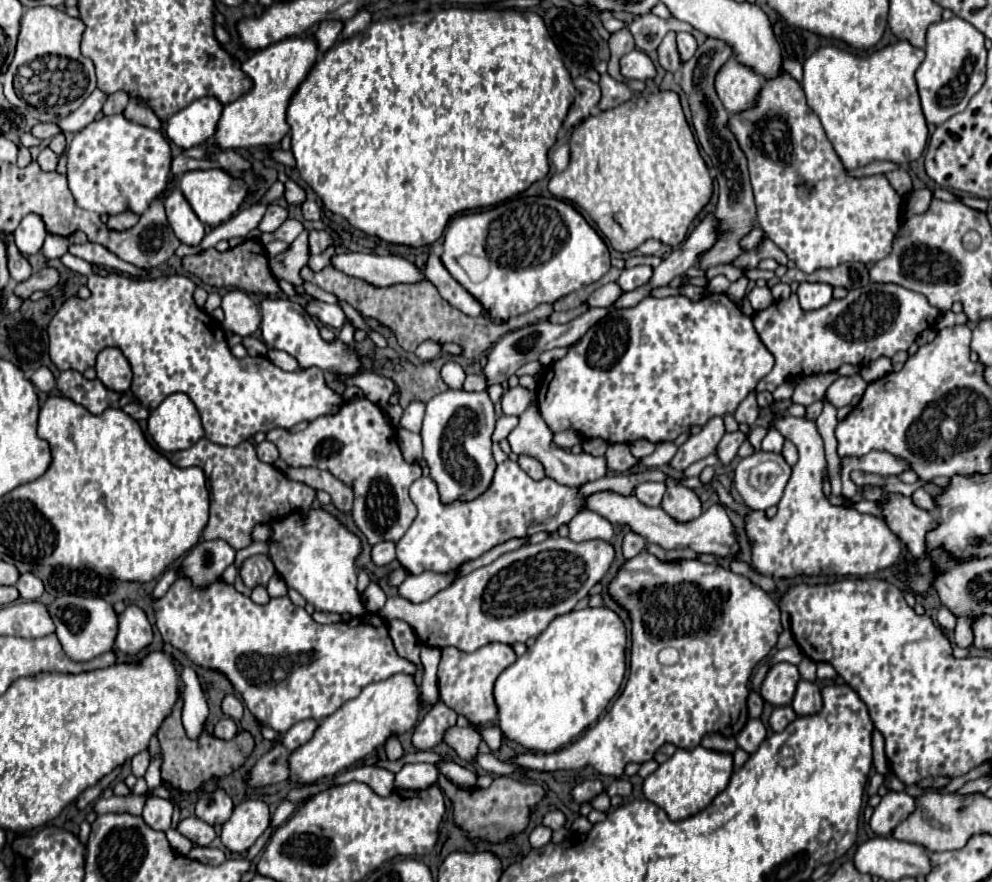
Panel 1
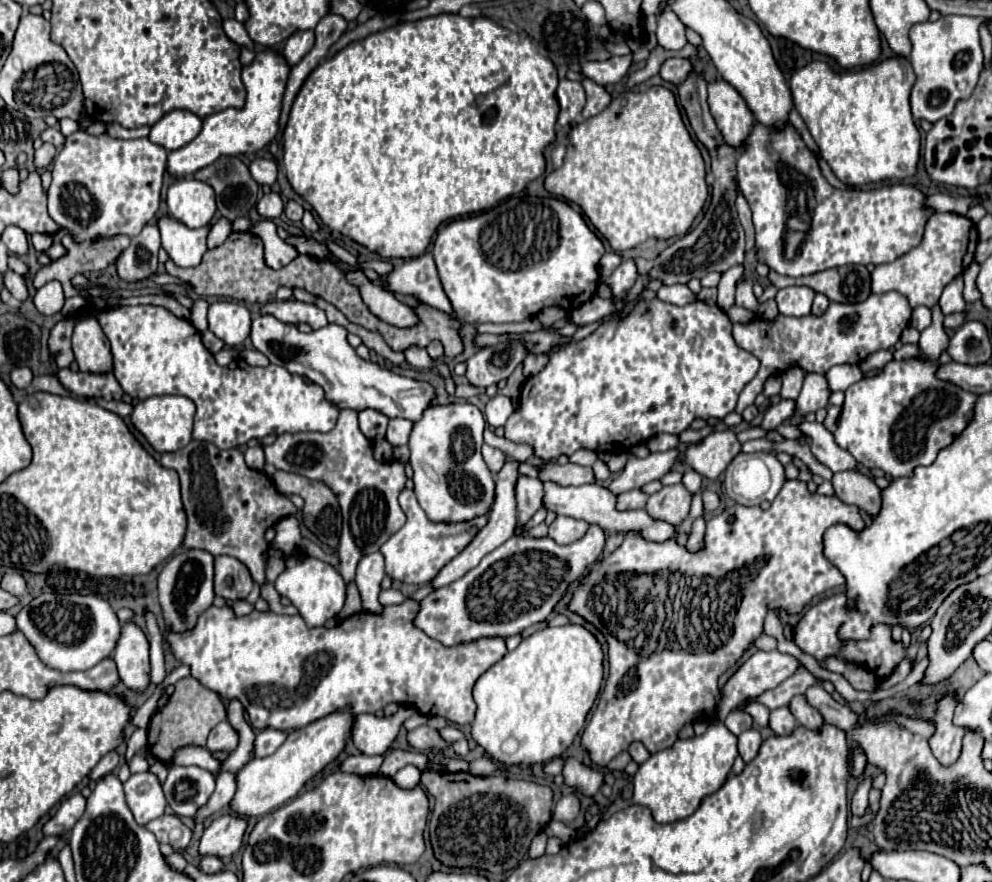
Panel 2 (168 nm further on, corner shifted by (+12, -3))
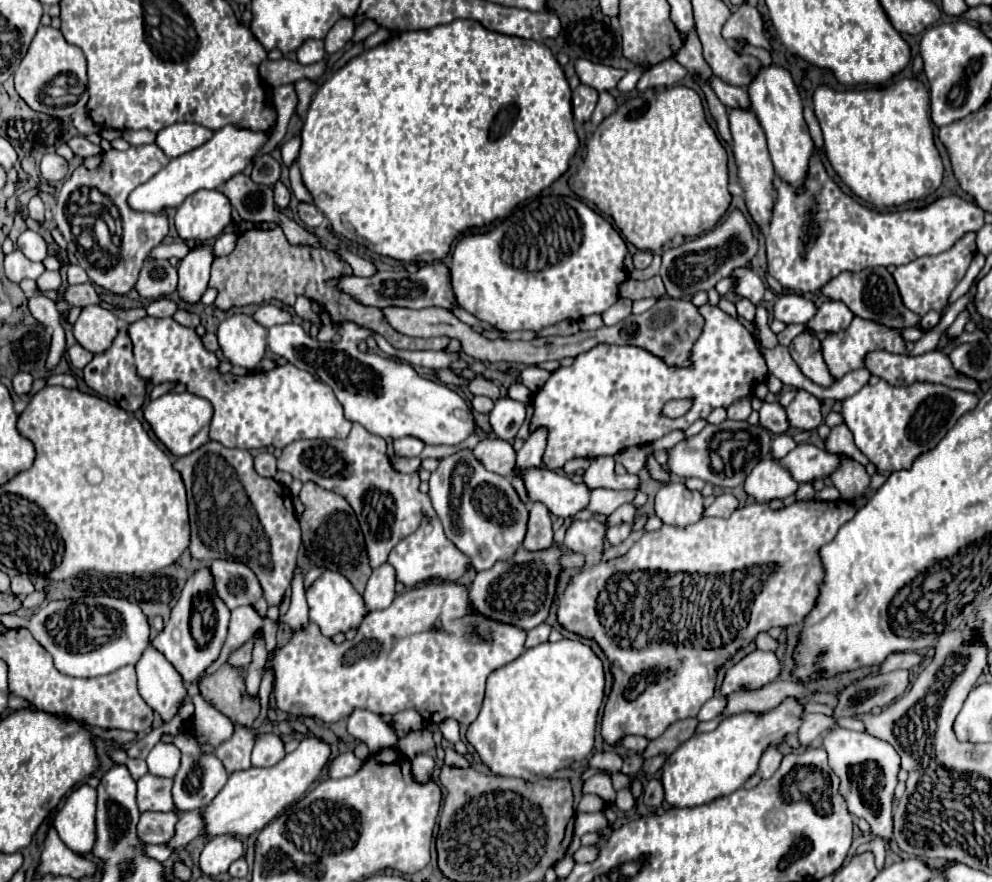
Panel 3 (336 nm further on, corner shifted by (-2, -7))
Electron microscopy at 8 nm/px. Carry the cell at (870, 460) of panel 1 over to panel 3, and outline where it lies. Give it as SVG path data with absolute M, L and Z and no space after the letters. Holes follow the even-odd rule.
M800 443L796 451L790 451L784 459L780 459L780 463L790 469L798 483L806 483L832 475L842 465L842 457L810 443Z

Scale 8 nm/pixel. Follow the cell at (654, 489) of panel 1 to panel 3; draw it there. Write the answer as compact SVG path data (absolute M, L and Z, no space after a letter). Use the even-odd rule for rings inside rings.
M626 503L622 507L618 507L612 515L610 515L610 525L620 525L620 523L632 523L638 515L638 507L634 503Z

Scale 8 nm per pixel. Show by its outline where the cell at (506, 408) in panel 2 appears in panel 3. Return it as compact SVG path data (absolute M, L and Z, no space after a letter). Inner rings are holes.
M508 397L496 399L494 409L490 411L490 425L498 439L514 441L524 421L526 421L526 403Z

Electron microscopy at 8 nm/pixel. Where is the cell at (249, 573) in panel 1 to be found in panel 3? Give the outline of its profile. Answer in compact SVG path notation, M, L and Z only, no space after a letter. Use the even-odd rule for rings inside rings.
M218 559L212 561L210 567L216 579L216 591L230 609L240 605L254 605L262 597L260 581L244 563Z

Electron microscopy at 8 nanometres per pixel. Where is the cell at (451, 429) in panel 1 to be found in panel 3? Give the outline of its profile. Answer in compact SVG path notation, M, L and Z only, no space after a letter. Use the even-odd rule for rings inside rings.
M460 449L438 459L436 471L430 477L430 499L438 519L444 525L446 537L470 557L474 571L490 569L500 559L512 559L526 535L528 509L520 503L508 477L488 471L476 459L472 449Z

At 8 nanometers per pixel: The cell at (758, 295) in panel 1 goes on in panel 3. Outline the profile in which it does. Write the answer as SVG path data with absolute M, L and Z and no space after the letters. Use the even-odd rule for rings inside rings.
M736 269L736 271L732 271L732 275L738 277L736 293L740 297L750 299L754 305L758 305L762 301L762 297L764 297L764 291L766 291L764 281L760 279L760 275L750 271L750 269Z

